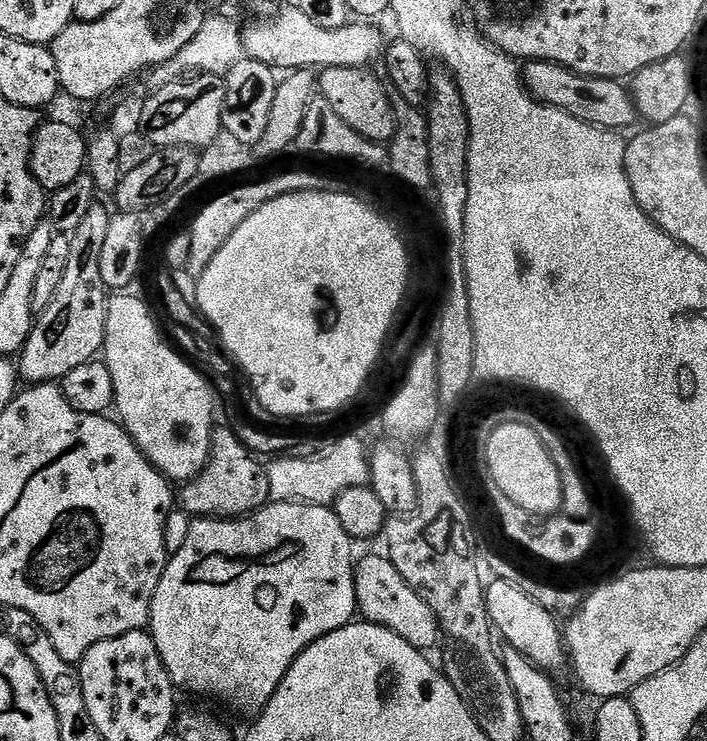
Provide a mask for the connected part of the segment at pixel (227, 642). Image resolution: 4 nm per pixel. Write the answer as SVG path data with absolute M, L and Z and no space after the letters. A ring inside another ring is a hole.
M269 502L262 508L243 518L196 518L191 521L188 533L180 544L180 549L173 551L168 557L168 565L162 574L162 582L158 582L158 590L152 603L152 619L150 635L156 644L158 654L168 671L168 677L177 689L185 688L196 696L213 696L240 712L259 714L274 698L282 678L290 670L290 666L318 638L338 630L342 626L353 623L357 615L356 606L356 573L354 571L354 555L352 537L342 530L342 522L338 522L335 511L323 504L302 504L299 502Z

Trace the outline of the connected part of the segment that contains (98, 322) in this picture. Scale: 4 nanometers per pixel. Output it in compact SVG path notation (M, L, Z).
M103 203L90 206L86 219L78 225L78 230L70 234L70 259L66 262L66 271L54 290L54 298L43 305L44 313L35 317L32 333L26 346L18 353L18 371L21 381L33 384L60 382L70 370L101 355L106 338L106 310L110 289L102 282L102 245L106 243L106 234L110 230L112 216L103 208Z

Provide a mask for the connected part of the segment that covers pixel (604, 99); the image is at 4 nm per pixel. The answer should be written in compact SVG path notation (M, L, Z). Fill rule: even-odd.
M533 60L525 63L522 68L522 79L528 93L541 104L548 104L551 108L562 110L578 118L583 124L593 124L596 128L621 130L620 128L628 128L638 120L631 91L625 85L623 88L620 80L583 76L549 60Z

